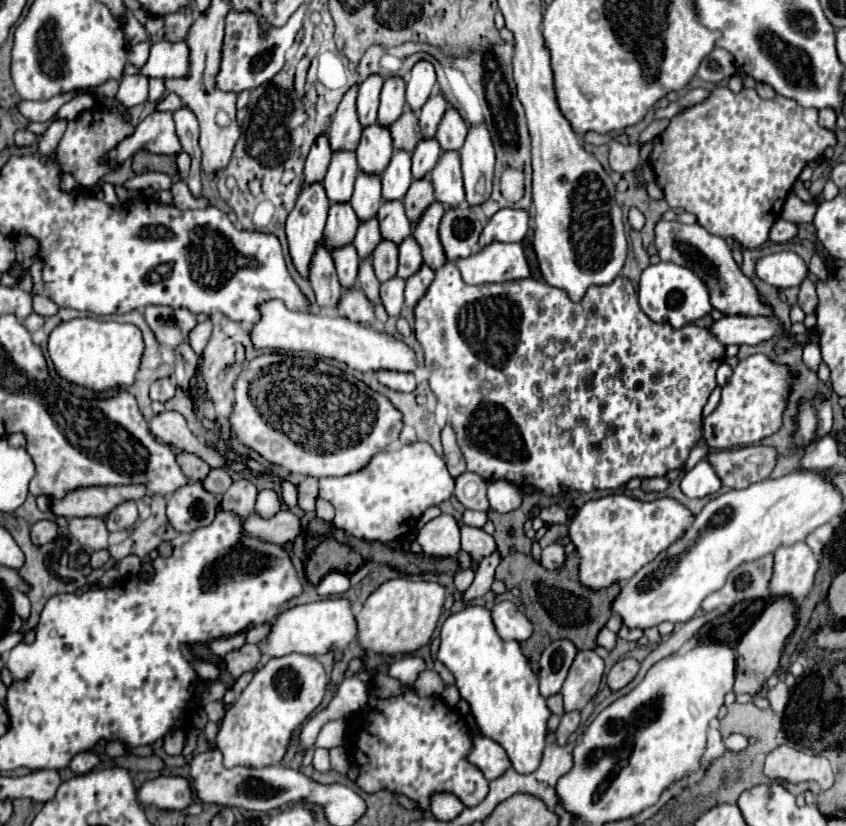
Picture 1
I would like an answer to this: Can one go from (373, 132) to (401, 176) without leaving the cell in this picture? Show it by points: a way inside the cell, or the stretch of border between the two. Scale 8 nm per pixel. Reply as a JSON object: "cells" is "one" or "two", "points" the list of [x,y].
{"cells":"two","points":[[380,177],[382,176],[382,173],[385,172],[386,165],[389,165],[390,157],[393,157],[394,150]]}

